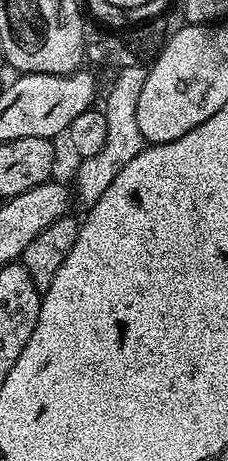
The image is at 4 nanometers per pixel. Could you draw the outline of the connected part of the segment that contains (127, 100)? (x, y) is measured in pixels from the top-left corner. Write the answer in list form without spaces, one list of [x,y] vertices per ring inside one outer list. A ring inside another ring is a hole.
[[[136,63],[132,67],[117,70],[113,76],[115,79],[108,91],[106,105],[104,104],[102,109],[108,122],[108,136],[104,141],[104,147],[96,155],[83,158],[78,163],[74,177],[74,195],[84,203],[83,206],[89,207],[98,202],[116,175],[145,148],[146,142],[140,134],[140,127],[137,126],[135,111],[147,71],[147,66]]]

